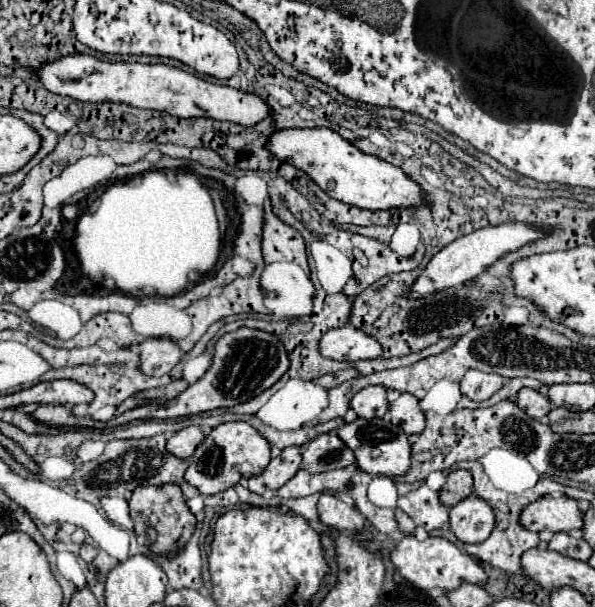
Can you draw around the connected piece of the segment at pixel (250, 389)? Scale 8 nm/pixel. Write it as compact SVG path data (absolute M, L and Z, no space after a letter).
M239 328L239 330L229 332L229 334L219 338L219 342L215 344L213 364L201 380L197 380L185 392L181 392L177 398L173 398L173 400L169 400L161 406L145 404L145 406L127 410L125 414L121 414L121 416L117 416L109 422L95 422L93 418L75 416L73 410L67 408L67 406L41 404L33 412L33 418L37 418L39 422L45 422L49 426L115 428L115 426L121 426L121 424L129 424L133 420L151 420L151 418L165 420L165 418L177 418L177 416L193 416L193 414L223 408L223 406L235 406L235 404L241 404L241 402L247 402L247 400L259 396L261 392L271 388L289 370L289 364L291 364L289 354L287 354L285 346L281 344L281 340L275 334L269 334L269 332L263 332L263 330L253 330L253 328Z

